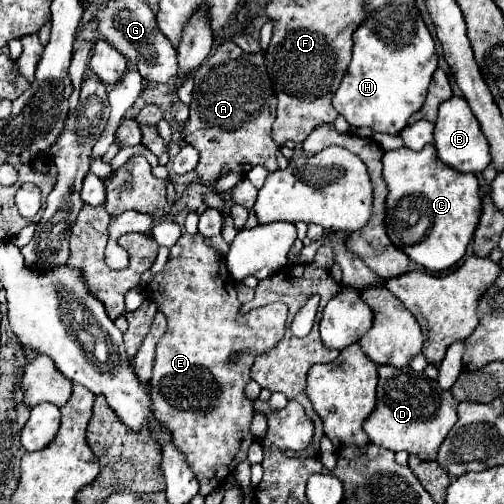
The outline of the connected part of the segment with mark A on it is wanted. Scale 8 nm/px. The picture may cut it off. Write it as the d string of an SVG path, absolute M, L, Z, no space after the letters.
M226 39L218 49L194 71L194 93L190 103L190 117L184 123L186 143L192 145L200 153L200 163L196 167L198 177L208 183L222 177L222 169L228 173L240 173L242 177L256 165L274 171L276 165L276 149L278 145L272 141L272 123L276 117L276 95L266 71L266 61L262 53L244 53L234 41Z

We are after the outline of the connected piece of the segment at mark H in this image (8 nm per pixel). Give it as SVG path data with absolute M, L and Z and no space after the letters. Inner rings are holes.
M422 17L414 21L414 41L404 45L404 65L400 65L402 49L394 49L394 45L386 45L378 33L374 33L374 25L370 21L362 21L362 25L352 35L354 49L348 71L332 97L332 107L346 117L352 127L370 127L378 133L398 135L406 125L412 113L416 113L426 97L432 73L438 67L434 39Z

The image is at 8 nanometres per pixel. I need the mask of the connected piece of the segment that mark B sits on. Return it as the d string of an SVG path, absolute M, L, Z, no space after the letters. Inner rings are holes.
M452 97L440 105L438 119L434 125L434 147L438 159L442 159L444 165L454 167L460 173L482 173L490 165L490 153L488 153L488 141L480 131L480 123L470 111L464 97Z

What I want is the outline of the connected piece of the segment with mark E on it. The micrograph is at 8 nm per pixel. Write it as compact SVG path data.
M182 233L178 243L170 249L170 257L160 273L156 273L144 291L168 319L168 331L156 345L154 369L150 379L150 395L154 417L164 423L172 435L174 445L186 455L186 463L194 469L200 483L200 495L206 497L218 489L238 463L246 459L248 447L254 441L250 421L254 407L244 397L244 385L250 381L250 367L258 353L272 349L286 329L286 305L270 303L240 315L240 301L236 299L234 279L230 277L224 257L204 243L204 237Z

